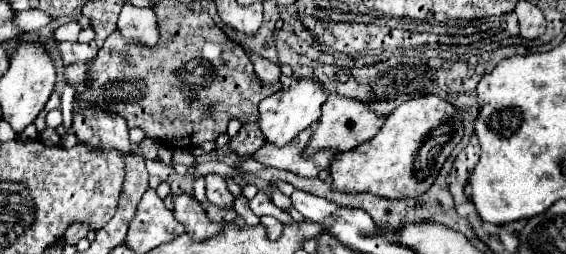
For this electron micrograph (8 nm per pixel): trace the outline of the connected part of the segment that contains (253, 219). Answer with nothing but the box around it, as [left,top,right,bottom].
[234,197,260,226]

